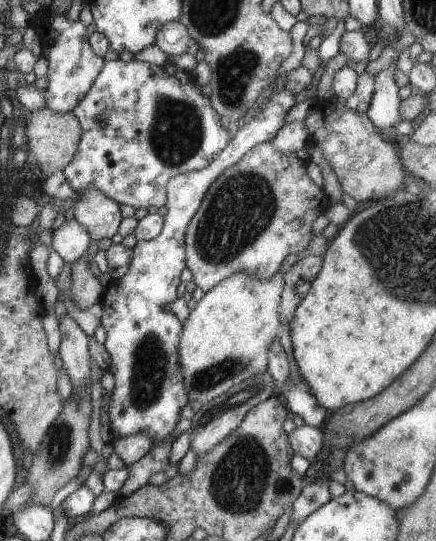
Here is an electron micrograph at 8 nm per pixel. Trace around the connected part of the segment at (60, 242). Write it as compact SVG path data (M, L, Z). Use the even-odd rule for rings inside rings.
M75 218L65 220L57 229L52 230L49 249L54 250L65 264L71 264L83 256L89 246L90 236L85 226Z

